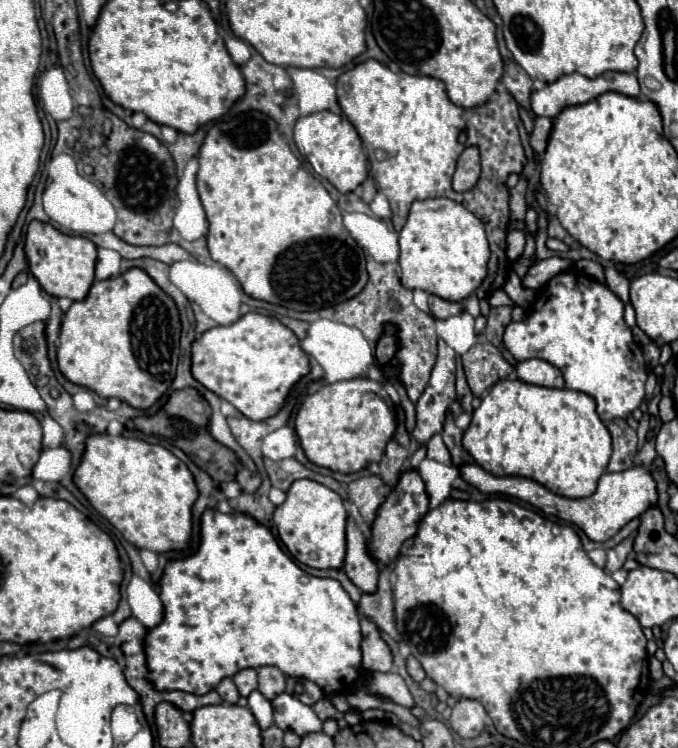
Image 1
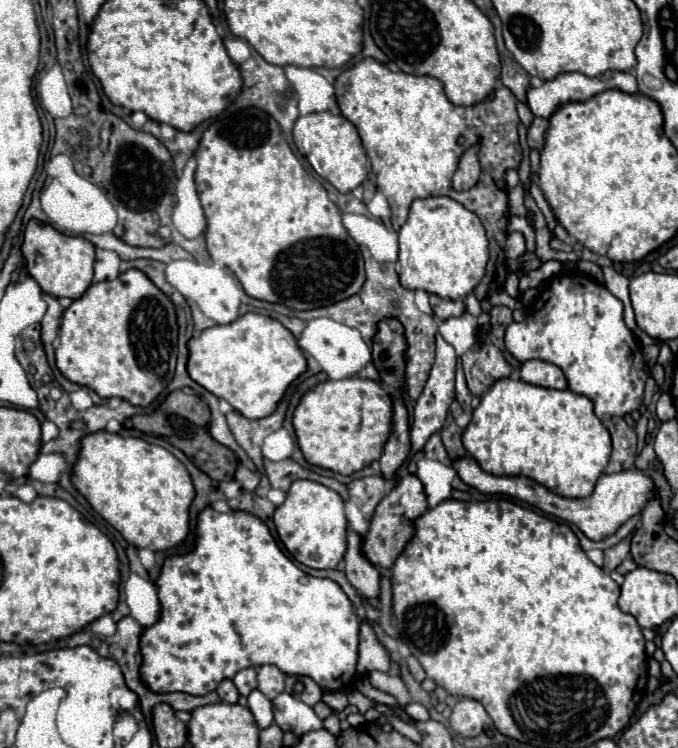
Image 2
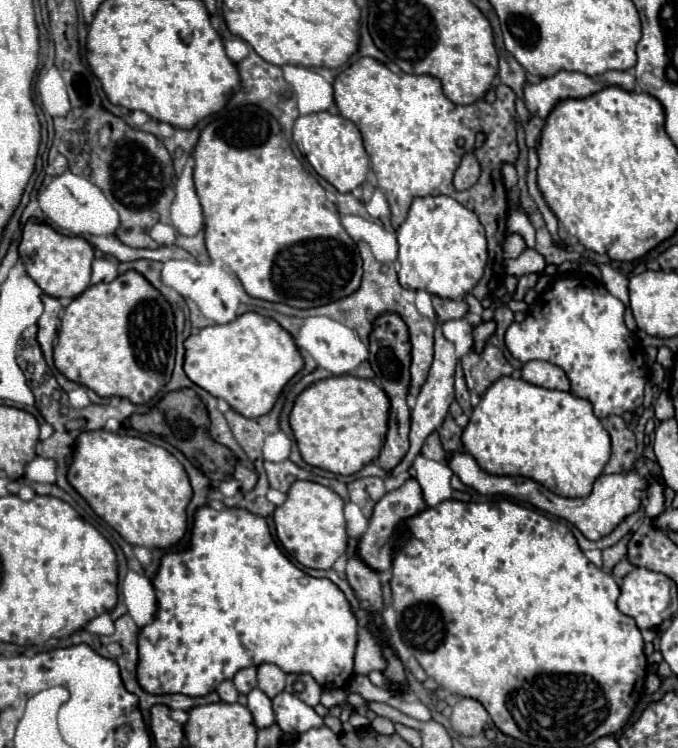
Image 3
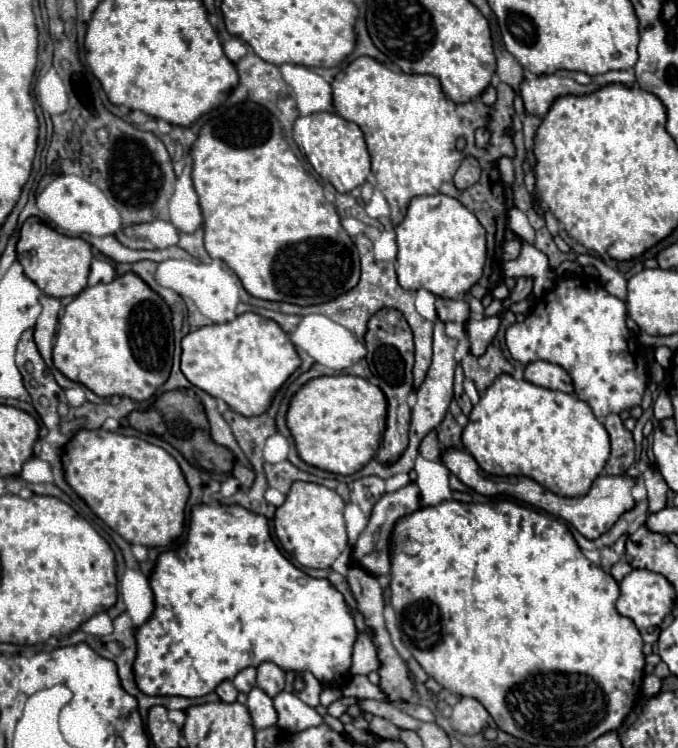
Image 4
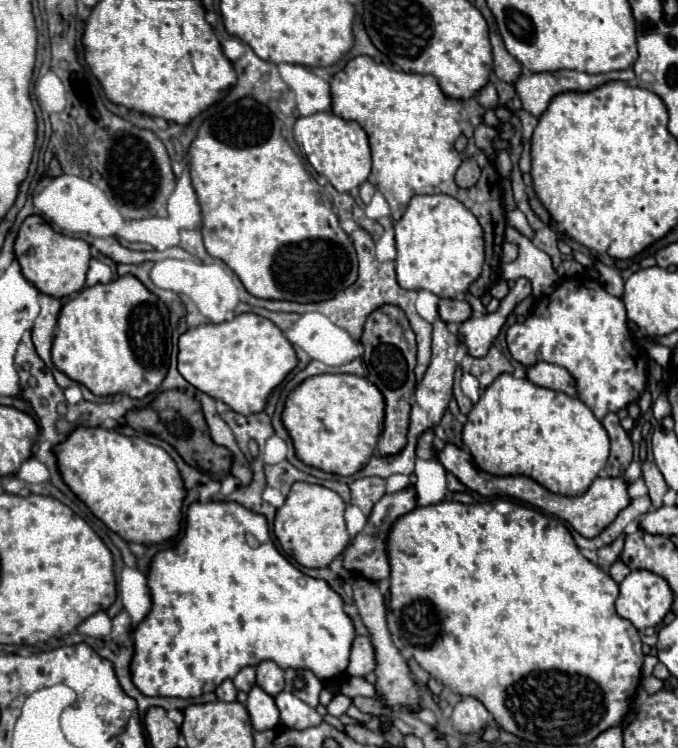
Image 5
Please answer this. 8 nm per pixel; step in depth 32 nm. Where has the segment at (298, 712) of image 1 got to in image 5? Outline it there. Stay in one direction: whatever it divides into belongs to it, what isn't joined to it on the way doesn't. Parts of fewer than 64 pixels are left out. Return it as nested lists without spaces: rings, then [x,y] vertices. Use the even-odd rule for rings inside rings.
[[[280,692],[276,698],[276,708],[280,710],[280,726],[292,728],[292,730],[306,730],[310,726],[318,726],[322,722],[322,716],[308,704],[304,704],[300,698],[296,698],[290,692]]]

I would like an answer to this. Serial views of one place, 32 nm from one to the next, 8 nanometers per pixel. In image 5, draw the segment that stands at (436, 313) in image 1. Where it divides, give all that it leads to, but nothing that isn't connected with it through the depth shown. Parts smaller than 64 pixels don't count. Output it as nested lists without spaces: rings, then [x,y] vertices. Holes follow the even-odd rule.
[[[440,300],[438,302],[438,314],[444,322],[462,324],[472,316],[472,308],[466,300]]]

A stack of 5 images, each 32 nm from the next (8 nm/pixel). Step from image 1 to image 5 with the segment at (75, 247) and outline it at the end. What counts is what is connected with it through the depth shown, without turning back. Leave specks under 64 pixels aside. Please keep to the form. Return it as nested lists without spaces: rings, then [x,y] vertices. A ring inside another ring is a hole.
[[[28,216],[22,222],[14,244],[14,252],[26,280],[30,280],[40,292],[54,298],[64,298],[64,296],[78,294],[84,288],[88,264],[92,258],[90,244],[84,242],[82,238],[68,238],[64,234],[54,232],[44,218]]]

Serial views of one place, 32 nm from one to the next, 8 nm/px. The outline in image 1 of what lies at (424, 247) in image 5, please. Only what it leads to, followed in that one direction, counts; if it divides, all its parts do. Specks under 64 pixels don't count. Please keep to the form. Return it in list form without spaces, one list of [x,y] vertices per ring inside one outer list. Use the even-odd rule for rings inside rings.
[[[450,198],[416,200],[400,232],[402,284],[420,288],[450,302],[468,298],[482,284],[488,272],[488,240],[482,222],[462,204]]]

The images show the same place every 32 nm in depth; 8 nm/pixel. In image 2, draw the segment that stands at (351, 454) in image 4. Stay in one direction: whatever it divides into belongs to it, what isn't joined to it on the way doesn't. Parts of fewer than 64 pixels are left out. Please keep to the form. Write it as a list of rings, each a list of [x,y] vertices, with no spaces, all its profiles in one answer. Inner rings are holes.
[[[358,376],[320,382],[312,392],[304,394],[292,422],[298,446],[310,464],[340,474],[354,474],[370,462],[380,460],[392,432],[392,398],[378,382]]]

